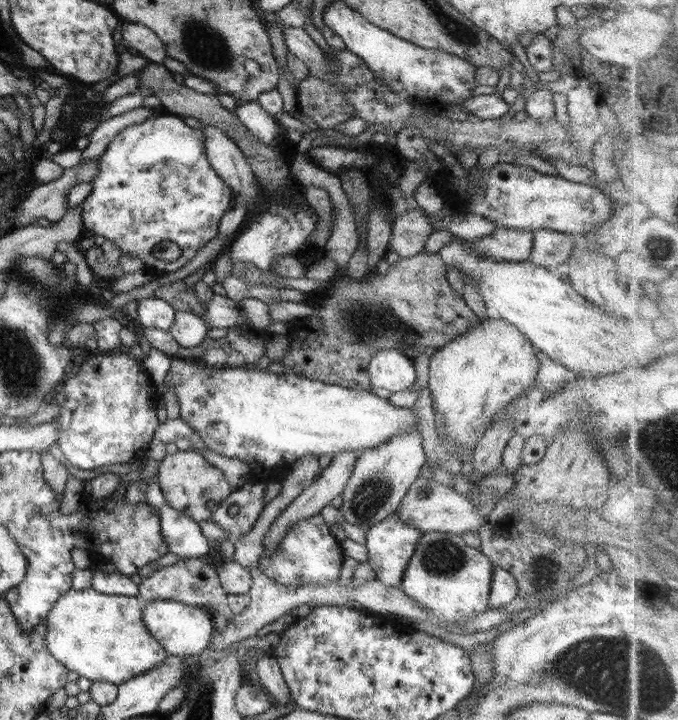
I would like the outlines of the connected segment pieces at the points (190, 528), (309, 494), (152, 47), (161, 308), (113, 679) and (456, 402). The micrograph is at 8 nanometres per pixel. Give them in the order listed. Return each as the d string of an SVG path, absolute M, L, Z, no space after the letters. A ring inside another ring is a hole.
M156 480L148 484L145 500L157 508L161 535L172 554L181 559L191 559L202 557L210 550L212 542L203 535L199 523L172 508L165 501L162 489Z
M353 450L334 454L332 463L330 463L326 469L321 470L317 479L284 508L274 524L270 526L270 530L266 532L263 540L263 553L274 554L277 551L279 542L286 536L288 529L293 526L293 524L296 524L299 520L304 520L309 516L320 513L324 506L328 506L336 496L340 496L347 485L349 477L352 475L356 460L357 458Z
M128 20L122 22L120 27L122 43L138 50L141 56L149 59L152 63L162 64L166 60L167 54L164 43L153 30L138 23L131 23Z
M156 297L137 300L138 322L146 328L169 331L174 325L176 309Z
M92 587L84 590L71 588L54 602L44 620L47 625L44 635L46 648L69 672L76 672L78 677L84 677L92 682L108 681L110 684L120 685L130 678L142 676L168 660L167 651L148 632L142 620L145 603L139 596L102 594Z
M502 318L479 320L466 334L429 353L431 359L427 388L434 398L434 406L446 419L447 433L450 434L450 439L442 440L448 452L462 460L460 452L472 454L477 440L492 426L491 418L533 385L539 371L539 358L530 340Z

